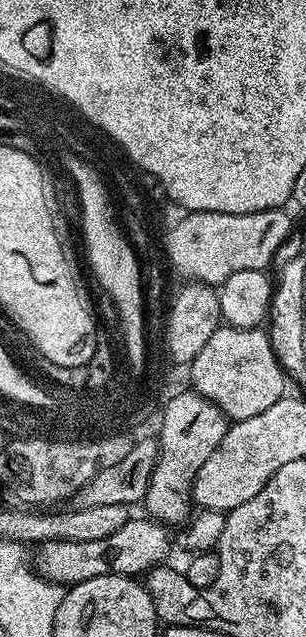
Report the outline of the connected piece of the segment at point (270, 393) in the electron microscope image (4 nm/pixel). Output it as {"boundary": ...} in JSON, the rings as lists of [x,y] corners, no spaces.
{"boundary":[[[219,326],[204,342],[204,350],[196,354],[196,358],[188,365],[190,380],[193,391],[202,395],[209,403],[214,403],[223,412],[227,421],[233,422],[252,418],[252,414],[260,414],[263,410],[268,410],[278,400],[287,395],[286,382],[288,376],[278,364],[276,354],[273,353],[270,345],[270,338],[261,327],[256,328],[231,328],[229,326]]]}

